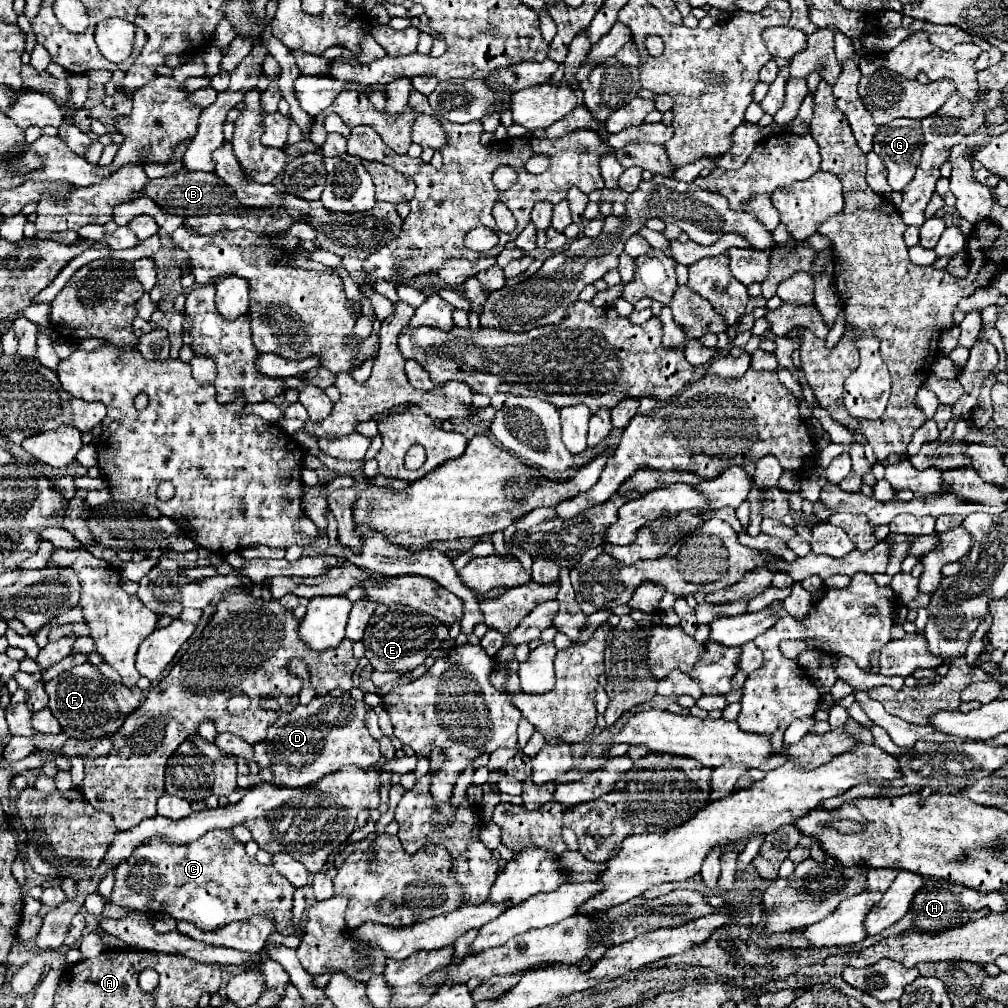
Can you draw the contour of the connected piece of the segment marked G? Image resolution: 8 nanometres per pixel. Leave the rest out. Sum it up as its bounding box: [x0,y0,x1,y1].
[874,120,922,192]

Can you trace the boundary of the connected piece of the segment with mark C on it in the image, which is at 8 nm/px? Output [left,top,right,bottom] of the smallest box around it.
[110,830,294,934]

